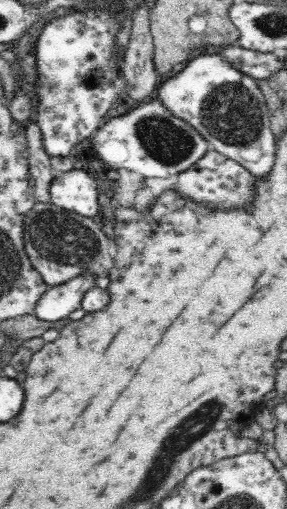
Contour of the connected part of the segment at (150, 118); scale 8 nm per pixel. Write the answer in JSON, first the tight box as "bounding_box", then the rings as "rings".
{"bounding_box":[85,98,210,179],"rings":[[[152,98],[144,105],[138,104],[127,113],[109,119],[90,137],[85,146],[94,150],[110,168],[126,168],[140,172],[145,178],[159,179],[188,170],[210,150],[210,144],[200,132],[190,123],[176,117],[170,109],[166,109],[158,98]]]}

